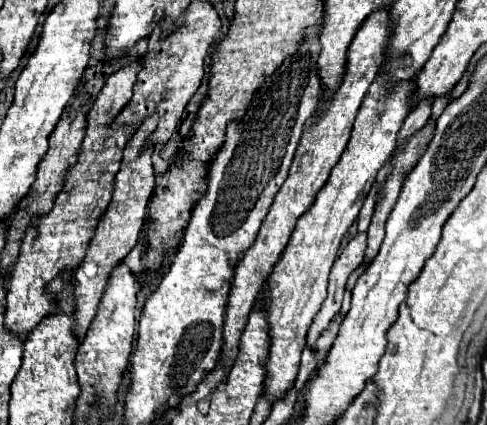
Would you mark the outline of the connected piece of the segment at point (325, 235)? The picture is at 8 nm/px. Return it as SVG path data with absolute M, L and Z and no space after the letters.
M406 56L392 60L386 64L384 72L380 72L372 82L356 116L352 136L344 154L332 168L328 184L318 192L312 208L298 220L294 234L286 246L286 252L282 254L268 280L268 288L264 292L264 310L268 314L266 320L270 334L270 350L264 364L264 396L270 404L282 400L286 392L294 386L300 368L300 356L306 348L306 332L322 302L326 300L328 276L334 260L338 258L340 242L358 218L358 212L376 180L376 174L392 154L396 146L396 134L410 112L410 92L414 90L414 82L398 82L392 88L388 84L390 72L408 64L410 60Z

